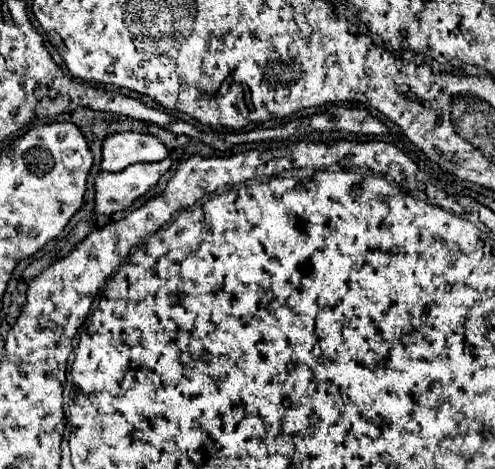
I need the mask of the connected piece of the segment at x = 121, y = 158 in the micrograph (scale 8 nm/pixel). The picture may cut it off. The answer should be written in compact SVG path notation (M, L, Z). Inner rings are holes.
M139 132L113 134L103 142L103 162L101 170L119 172L135 162L159 162L169 156L165 144L151 136Z

